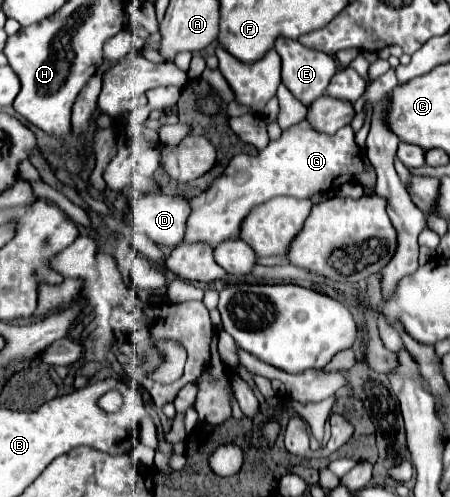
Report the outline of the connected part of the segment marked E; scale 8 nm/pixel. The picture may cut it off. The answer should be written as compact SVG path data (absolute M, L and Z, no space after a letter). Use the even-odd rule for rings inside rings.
M276 40L276 52L282 58L282 76L286 88L304 104L310 106L326 94L330 78L336 74L336 58L310 50L298 40Z

